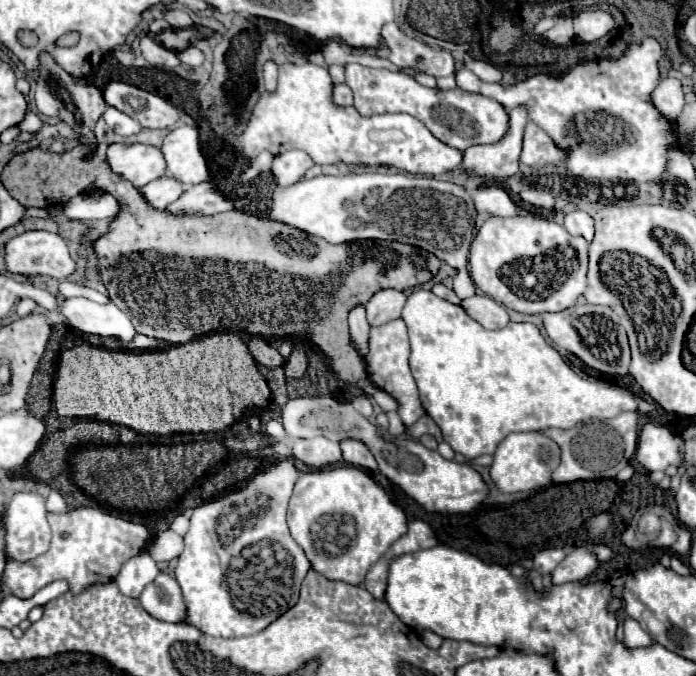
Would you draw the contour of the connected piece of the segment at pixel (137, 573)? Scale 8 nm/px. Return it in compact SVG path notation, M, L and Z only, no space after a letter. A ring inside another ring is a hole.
M145 551L123 565L121 573L117 575L117 587L121 589L123 595L137 599L141 591L157 577L157 573L159 573L157 563Z

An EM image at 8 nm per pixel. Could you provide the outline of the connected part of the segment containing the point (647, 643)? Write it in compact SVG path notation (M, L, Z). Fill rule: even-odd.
M625 619L623 621L623 645L627 649L637 649L637 647L651 647L655 641L641 629L641 625L635 619Z

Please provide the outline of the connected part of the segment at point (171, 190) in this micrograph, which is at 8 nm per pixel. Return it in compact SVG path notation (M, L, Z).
M165 175L165 177L155 179L155 181L141 187L141 191L143 191L145 199L149 201L149 205L153 205L157 209L165 209L173 201L177 201L185 193L185 189L187 189L187 185L183 185L173 175Z

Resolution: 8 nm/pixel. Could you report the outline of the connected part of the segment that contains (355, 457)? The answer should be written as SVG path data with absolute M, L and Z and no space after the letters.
M345 439L345 441L341 441L341 451L343 451L345 463L361 467L361 469L367 469L367 471L377 471L375 457L367 449L367 445L361 443L359 439Z

